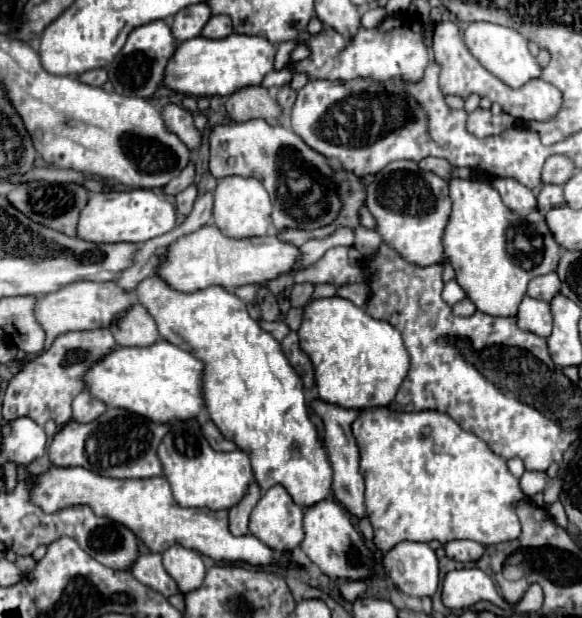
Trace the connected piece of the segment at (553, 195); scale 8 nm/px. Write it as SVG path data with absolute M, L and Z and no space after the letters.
M548 183L548 185L542 187L542 191L538 195L538 209L540 211L548 211L548 209L558 207L562 203L564 203L564 191L562 191L560 185Z

